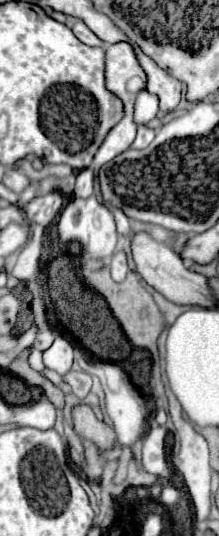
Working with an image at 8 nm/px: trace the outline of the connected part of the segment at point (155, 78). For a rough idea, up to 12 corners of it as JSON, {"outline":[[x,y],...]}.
{"outline":[[137,45],[141,67],[147,71],[147,91],[161,101],[161,113],[175,111],[183,83],[157,67]]}

